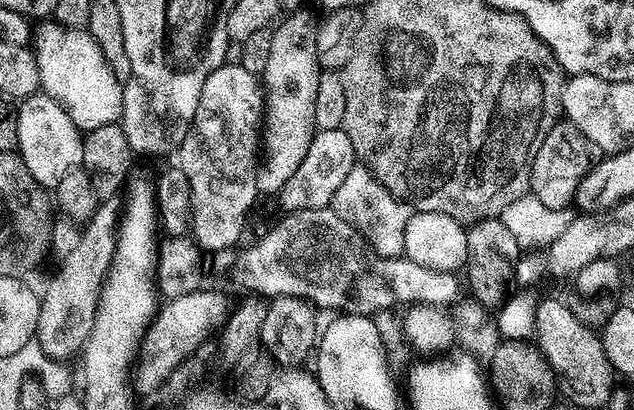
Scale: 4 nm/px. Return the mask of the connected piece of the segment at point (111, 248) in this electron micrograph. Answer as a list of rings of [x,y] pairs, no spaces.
[[[117,197],[101,201],[92,220],[85,225],[84,234],[42,292],[36,341],[53,360],[66,362],[74,355],[77,357],[92,336],[101,290],[116,253],[117,226],[121,215],[122,206]]]

